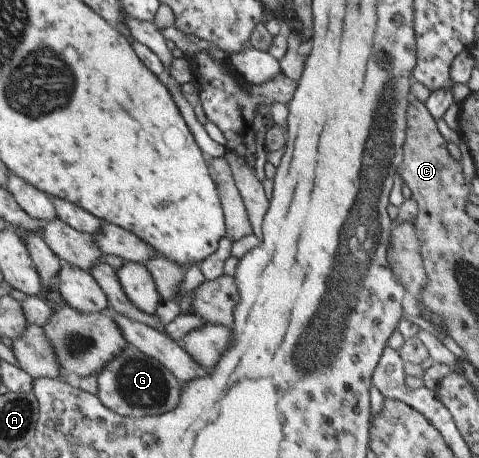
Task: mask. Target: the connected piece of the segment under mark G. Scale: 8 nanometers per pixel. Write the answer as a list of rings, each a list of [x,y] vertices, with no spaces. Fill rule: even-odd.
[[[132,345],[126,346],[120,354],[104,364],[96,374],[96,386],[98,392],[95,395],[102,406],[120,416],[134,418],[168,412],[174,408],[182,390],[182,384],[167,368],[164,368],[158,360],[142,354]]]

